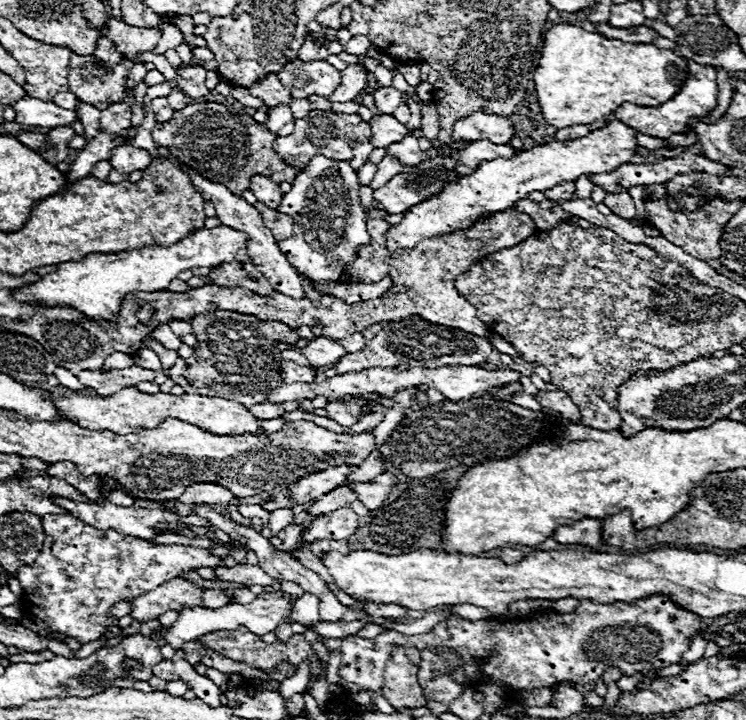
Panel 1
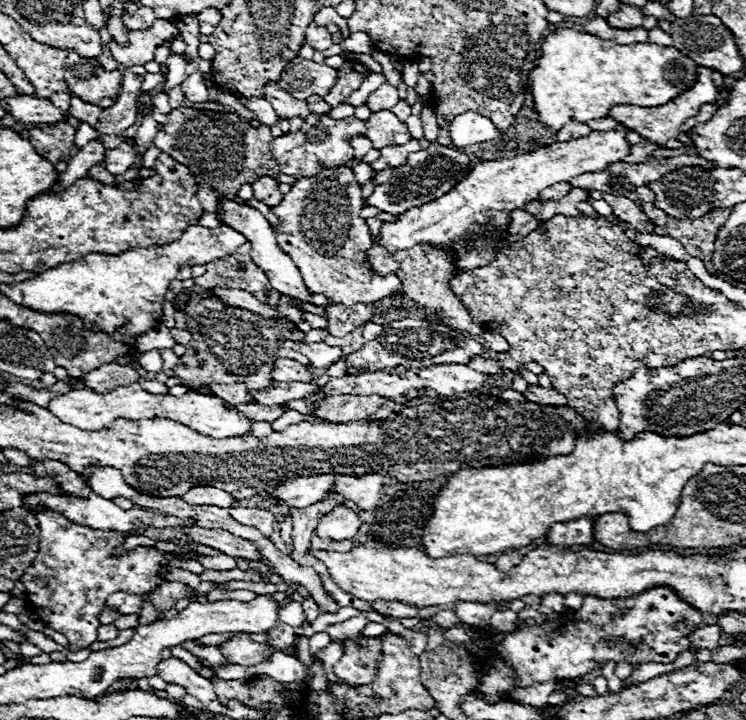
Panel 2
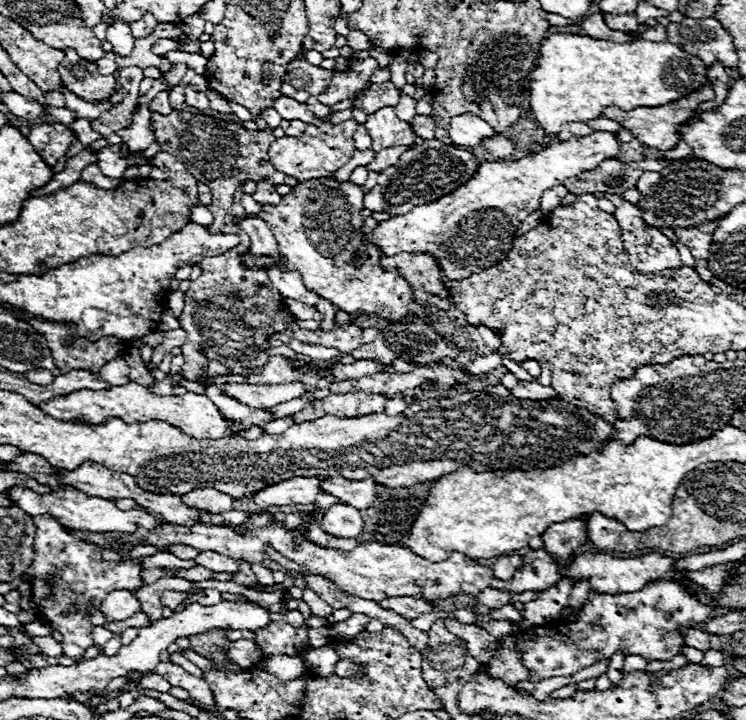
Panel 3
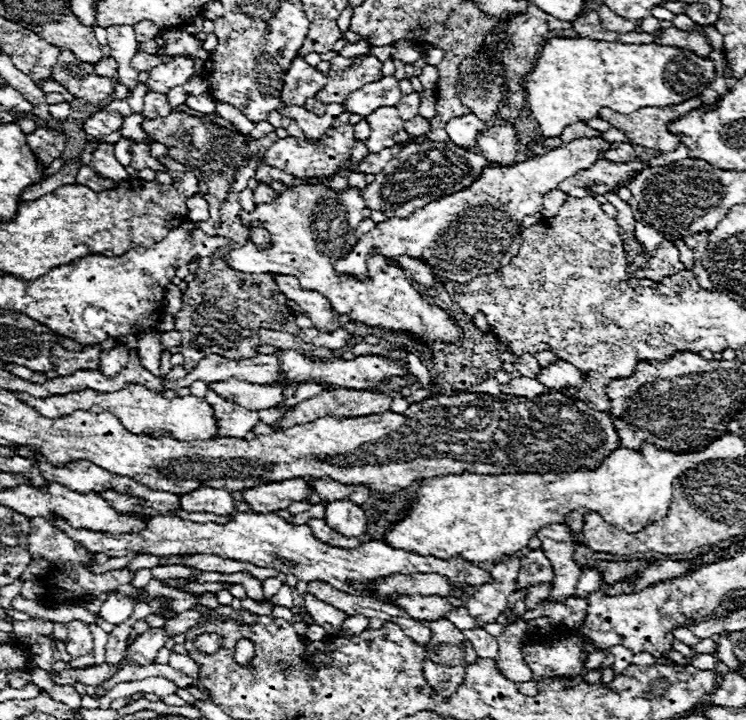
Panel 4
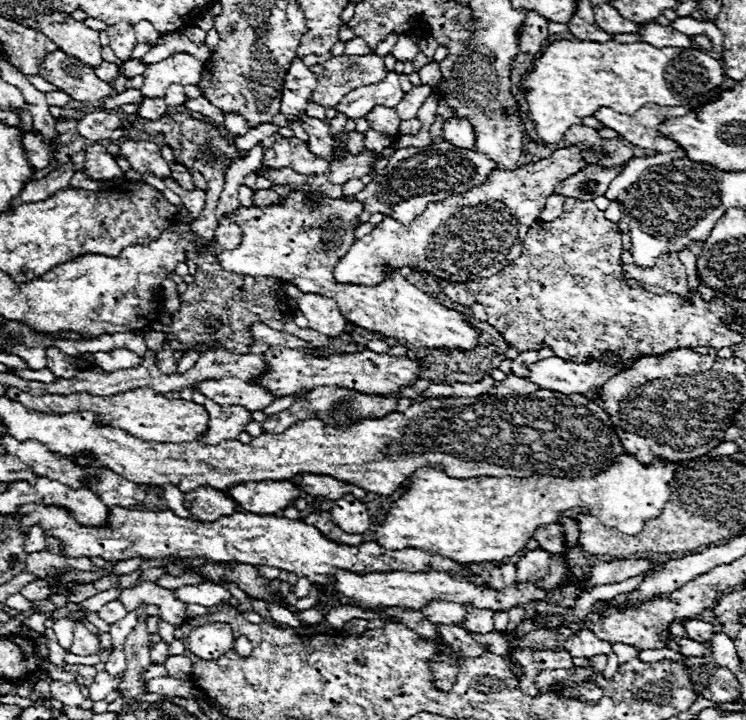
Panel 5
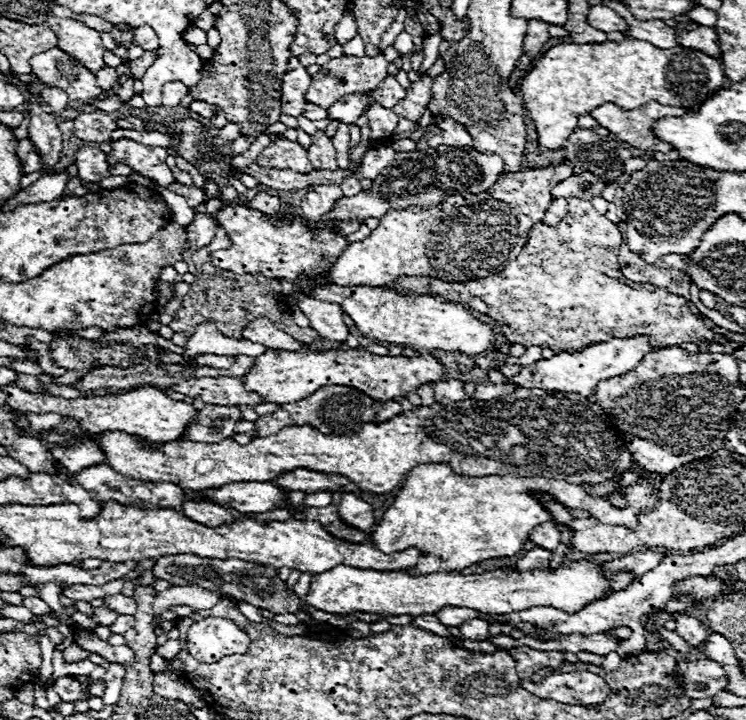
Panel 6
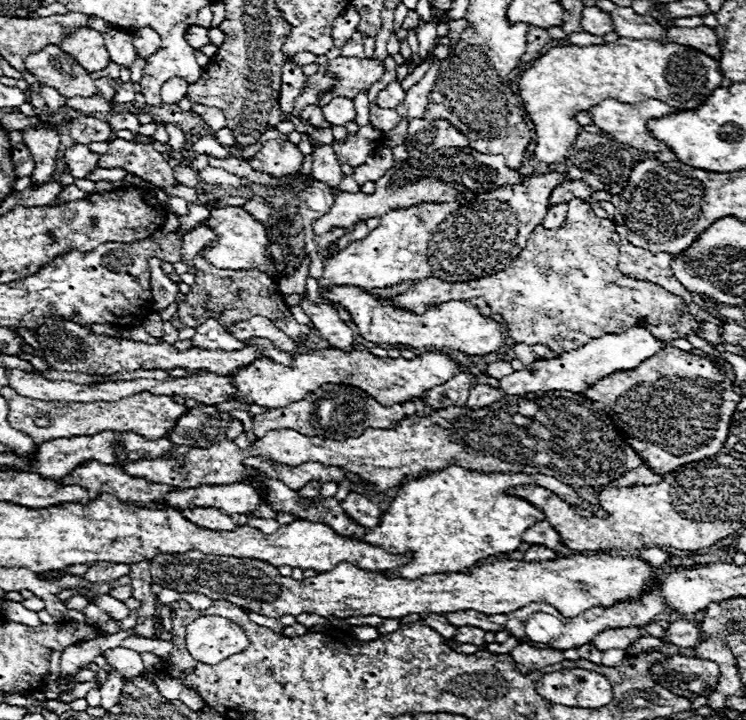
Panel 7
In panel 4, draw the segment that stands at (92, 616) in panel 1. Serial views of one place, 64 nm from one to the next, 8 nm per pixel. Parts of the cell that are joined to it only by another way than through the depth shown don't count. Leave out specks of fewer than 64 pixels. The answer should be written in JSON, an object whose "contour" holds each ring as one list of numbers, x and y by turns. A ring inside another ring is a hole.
{"contour":[[42,516,32,518,30,554,42,556,50,562,48,572,40,580,44,586,44,596,40,602,46,608,58,608,62,602,76,602,76,600,82,600,84,596,100,596,104,592,112,592,122,584,130,584,134,578,134,572,128,568,118,568,118,570,110,570,104,574,90,572,86,568,86,564,96,564,96,560,94,560,96,554,92,554,84,546,76,544,72,538,68,538,64,532,60,532,48,518,42,518],[72,620,66,624,66,628,68,628,68,640,64,642,64,648,72,658,92,652,92,634,86,622]]}

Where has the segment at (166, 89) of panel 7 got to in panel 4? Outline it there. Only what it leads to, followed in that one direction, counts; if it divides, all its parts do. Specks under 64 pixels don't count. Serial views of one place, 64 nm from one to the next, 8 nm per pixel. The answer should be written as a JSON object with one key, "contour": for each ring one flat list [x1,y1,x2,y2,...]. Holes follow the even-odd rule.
{"contour":[[178,86,178,88,172,88,166,96,168,96,170,106,172,106,172,108,176,108,176,106,184,104,184,100,186,100,186,90,184,90,182,86]]}

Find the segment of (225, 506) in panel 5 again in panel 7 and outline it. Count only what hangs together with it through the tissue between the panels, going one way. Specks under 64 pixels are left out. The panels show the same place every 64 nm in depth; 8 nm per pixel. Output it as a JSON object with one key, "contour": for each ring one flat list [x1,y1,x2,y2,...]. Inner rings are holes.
{"contour":[[186,508,182,512,188,520,194,520,194,524,210,530,234,530,234,522,228,514,224,514,218,508]]}

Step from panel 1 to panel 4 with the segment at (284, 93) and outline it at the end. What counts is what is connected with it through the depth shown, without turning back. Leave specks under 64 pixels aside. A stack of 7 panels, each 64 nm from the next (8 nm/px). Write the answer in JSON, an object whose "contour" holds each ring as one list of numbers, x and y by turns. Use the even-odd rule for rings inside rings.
{"contour":[[280,104,278,112,282,116,296,120,298,126,304,130,304,134,310,136,310,140,318,140,318,136,322,136,326,132,326,128,332,126,334,118,340,112,344,112,344,104,328,104,324,116,316,116,316,114,308,112,304,106,286,106,286,104]]}

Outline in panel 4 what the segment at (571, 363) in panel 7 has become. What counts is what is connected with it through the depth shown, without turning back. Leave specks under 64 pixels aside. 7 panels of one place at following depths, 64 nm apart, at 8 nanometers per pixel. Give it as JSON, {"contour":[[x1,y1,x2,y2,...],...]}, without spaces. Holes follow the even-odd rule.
{"contour":[[556,360,548,368,540,370,538,380,542,380,542,384,546,384,546,388,556,390,556,388,562,388,564,384,570,384,570,386,582,384,580,376,582,376,582,372,578,372,578,368,574,368,572,364]]}

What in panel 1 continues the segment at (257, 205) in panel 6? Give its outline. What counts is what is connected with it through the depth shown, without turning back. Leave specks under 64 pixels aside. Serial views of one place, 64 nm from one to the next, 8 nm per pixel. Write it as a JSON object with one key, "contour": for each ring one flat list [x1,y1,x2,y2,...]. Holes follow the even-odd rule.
{"contour":[[252,176,250,178,250,190,268,208,274,208,276,210,280,206,282,192,280,192,278,184,274,180,270,180,268,176]]}

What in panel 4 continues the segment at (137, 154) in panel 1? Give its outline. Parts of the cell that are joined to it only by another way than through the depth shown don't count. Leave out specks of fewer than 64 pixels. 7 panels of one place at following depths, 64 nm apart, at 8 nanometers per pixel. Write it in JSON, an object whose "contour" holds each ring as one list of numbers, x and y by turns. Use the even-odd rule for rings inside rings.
{"contour":[[100,144,92,152,92,162,90,166,104,178,112,178,114,182,124,182,128,180,126,168,116,160,114,156,114,144]]}

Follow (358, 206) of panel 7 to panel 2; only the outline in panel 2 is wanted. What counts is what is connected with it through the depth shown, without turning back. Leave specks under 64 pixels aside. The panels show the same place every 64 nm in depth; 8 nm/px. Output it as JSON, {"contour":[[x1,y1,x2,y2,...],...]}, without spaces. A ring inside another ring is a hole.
{"contour":[[432,142,428,150,410,154,408,164,398,166,390,182,376,186,372,196,366,200,366,204,376,206,382,212,400,216,402,212,406,212,406,208,412,208,414,204,424,204,424,202,444,196,458,180,462,180,468,164,470,164,470,158,466,154,460,154,458,150,452,150,438,142]]}

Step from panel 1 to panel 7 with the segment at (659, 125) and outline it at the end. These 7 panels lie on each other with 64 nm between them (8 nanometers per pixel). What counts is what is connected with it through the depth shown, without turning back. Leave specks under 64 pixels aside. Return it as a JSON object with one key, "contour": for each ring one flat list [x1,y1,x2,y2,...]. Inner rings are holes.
{"contour":[[602,100,602,104,590,108,588,112,592,116,592,122,598,128,602,128,610,138,614,138,614,140,618,140,622,144,628,144,632,148,638,148,642,152,664,152,664,150,668,150,668,146,662,144,662,142,658,142,658,140,654,140,650,136,648,128,646,128,646,124,648,124,648,120,662,118,666,114,674,114,678,110,668,106,668,104,662,104,658,100,648,100,646,104,632,104,632,106,630,104,620,104,618,100]]}

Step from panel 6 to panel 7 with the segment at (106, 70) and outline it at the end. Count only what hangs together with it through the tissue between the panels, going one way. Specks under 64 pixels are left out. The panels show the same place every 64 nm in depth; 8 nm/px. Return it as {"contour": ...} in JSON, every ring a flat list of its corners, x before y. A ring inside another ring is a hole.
{"contour":[[98,78,96,80,96,88,98,88,98,94,102,94,102,98,112,100,114,94,116,94,118,82,114,78]]}

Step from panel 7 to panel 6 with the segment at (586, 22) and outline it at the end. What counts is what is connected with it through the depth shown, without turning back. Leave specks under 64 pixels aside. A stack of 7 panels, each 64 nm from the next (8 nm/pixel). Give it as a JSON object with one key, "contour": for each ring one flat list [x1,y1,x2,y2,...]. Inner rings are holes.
{"contour":[[592,6,588,12,588,24,602,32,626,32,628,24,608,6]]}

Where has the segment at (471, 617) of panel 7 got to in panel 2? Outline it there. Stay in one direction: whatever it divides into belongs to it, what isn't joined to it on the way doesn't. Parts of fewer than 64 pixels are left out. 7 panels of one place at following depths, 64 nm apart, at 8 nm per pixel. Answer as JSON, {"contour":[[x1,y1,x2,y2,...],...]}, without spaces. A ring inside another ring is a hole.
{"contour":[[378,600,378,602,372,602,370,604,374,612,378,614,386,614,386,616,394,616,394,618,412,618,416,616,418,608,414,606,408,606,408,604,398,604,398,602,384,602,384,600]]}

